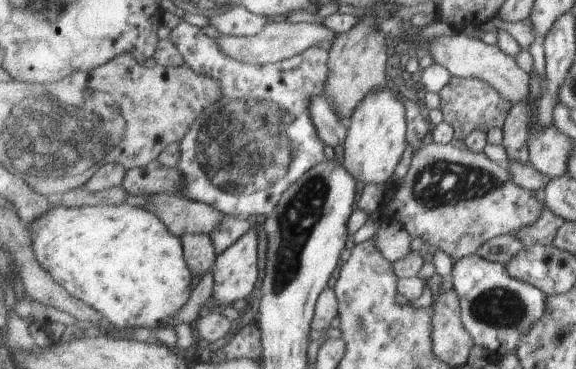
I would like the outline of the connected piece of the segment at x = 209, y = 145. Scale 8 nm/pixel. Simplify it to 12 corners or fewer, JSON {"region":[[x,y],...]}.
{"region":[[182,20],[220,83],[182,140],[183,197],[268,217],[325,162],[311,116],[328,46],[232,59]]}

